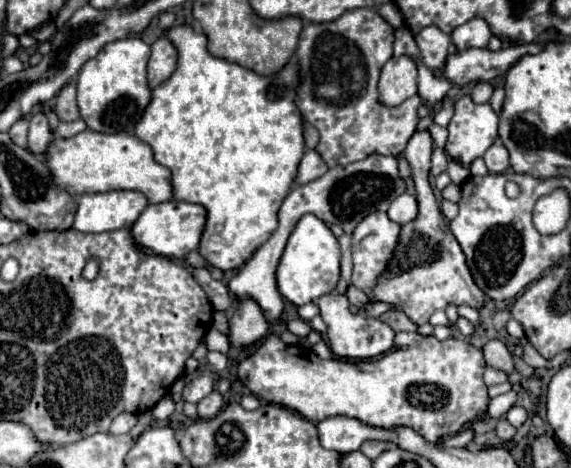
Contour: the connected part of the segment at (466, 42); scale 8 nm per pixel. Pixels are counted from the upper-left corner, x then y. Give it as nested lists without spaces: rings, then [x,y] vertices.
[[[471,18],[469,22],[457,26],[451,34],[453,44],[461,52],[469,48],[487,48],[489,38],[491,38],[491,30],[483,18]]]

